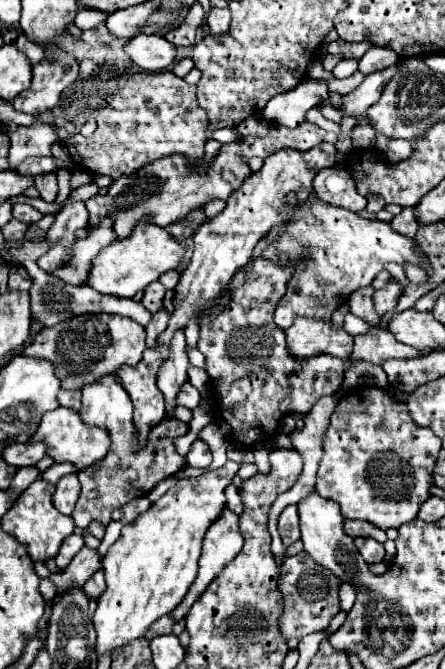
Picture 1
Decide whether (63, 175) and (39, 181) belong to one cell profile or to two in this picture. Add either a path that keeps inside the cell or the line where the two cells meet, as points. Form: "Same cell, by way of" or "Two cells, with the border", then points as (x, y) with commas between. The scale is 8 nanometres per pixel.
Two cells, with the border (55, 202), (59, 192), (56, 173)

